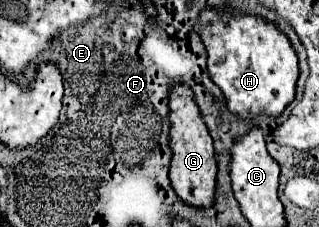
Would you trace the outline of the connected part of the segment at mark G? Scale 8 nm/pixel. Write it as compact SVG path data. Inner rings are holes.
M172 85L170 99L168 99L168 119L170 119L170 149L172 149L172 161L170 161L170 181L174 191L182 197L182 201L196 205L200 209L206 209L212 205L214 187L216 187L216 161L214 161L214 147L212 137L206 129L206 123L200 115L200 109L194 101L194 91L184 85Z

